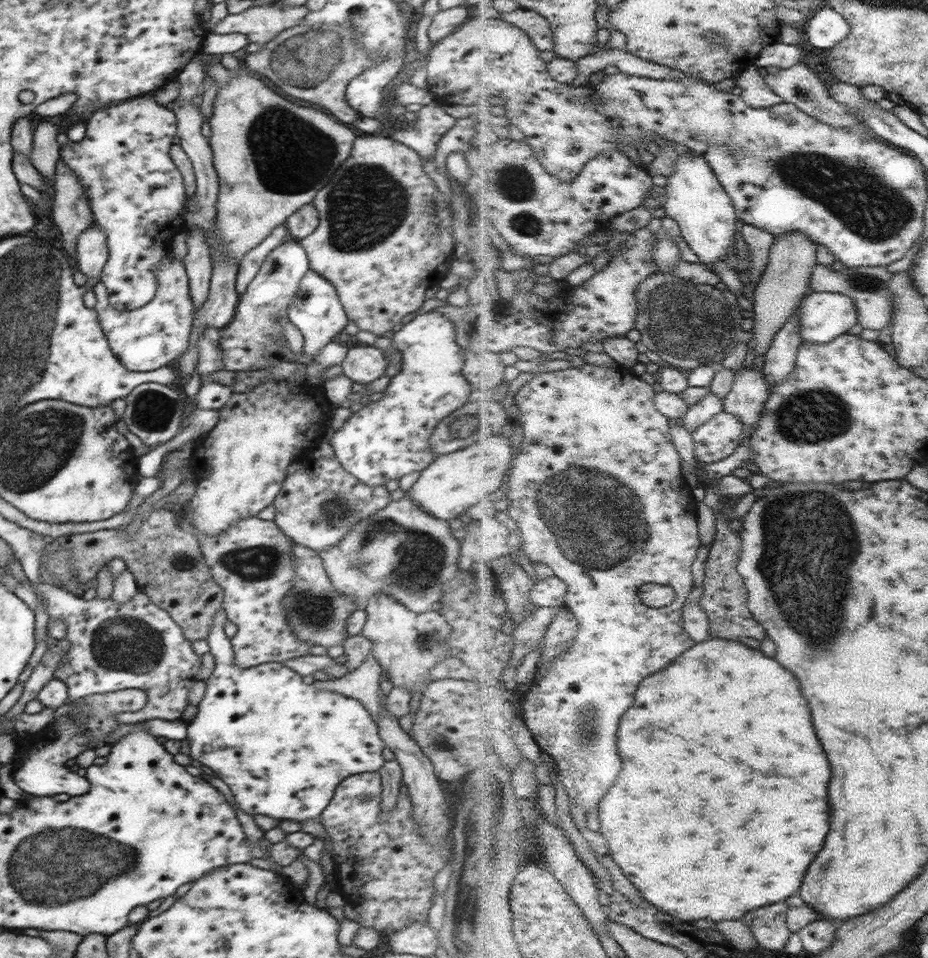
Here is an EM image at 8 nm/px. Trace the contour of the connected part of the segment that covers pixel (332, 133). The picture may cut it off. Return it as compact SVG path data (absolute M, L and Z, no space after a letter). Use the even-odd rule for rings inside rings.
M234 53L223 54L220 60L229 72L229 79L219 87L213 103L210 125L209 145L213 152L213 165L219 180L219 193L216 201L216 222L213 232L202 230L205 242L213 244L212 264L217 255L239 265L241 259L252 248L258 246L279 225L302 206L313 202L318 190L330 182L334 172L340 168L345 158L350 156L356 134L326 113L311 107L304 107L288 101L286 97L272 91L264 82L252 77L247 69L240 68Z

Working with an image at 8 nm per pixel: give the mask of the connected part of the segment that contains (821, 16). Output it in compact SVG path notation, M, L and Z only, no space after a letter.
M836 8L816 10L811 14L808 28L804 28L816 48L832 49L852 34L850 21Z

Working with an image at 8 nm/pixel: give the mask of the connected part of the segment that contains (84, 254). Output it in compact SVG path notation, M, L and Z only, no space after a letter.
M94 223L92 227L84 230L77 241L76 259L78 269L86 278L101 280L101 275L109 258L106 236Z

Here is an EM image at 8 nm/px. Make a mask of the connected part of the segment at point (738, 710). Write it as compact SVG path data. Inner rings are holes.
M712 637L707 641L697 642L685 654L686 656L674 660L674 664L666 668L666 672L650 676L650 680L642 684L636 698L638 704L634 704L626 720L622 720L620 744L622 744L622 758L626 760L626 772L622 772L618 784L610 789L610 794L606 795L606 798L602 799L600 831L606 836L609 853L622 866L626 876L635 882L643 898L656 904L662 912L670 912L672 916L678 916L680 921L697 921L703 918L719 923L724 920L740 920L752 910L757 911L758 908L788 900L800 893L798 890L802 888L812 862L822 852L826 838L830 834L832 764L818 738L812 720L812 708L800 688L800 680L778 660L768 658L762 650L754 650L742 641L722 637Z

